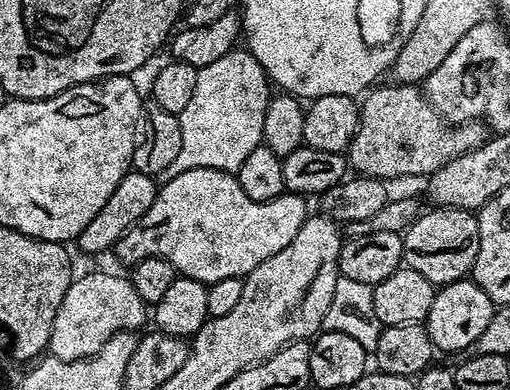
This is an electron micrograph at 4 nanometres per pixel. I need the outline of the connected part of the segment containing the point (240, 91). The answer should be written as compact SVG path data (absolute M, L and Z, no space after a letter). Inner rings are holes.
M247 50L223 54L211 66L197 69L195 91L191 102L179 113L181 145L179 158L160 175L162 181L179 178L183 170L210 168L237 173L247 154L263 142L263 118L271 99L271 81L263 66ZM235 106L235 110L227 108Z

